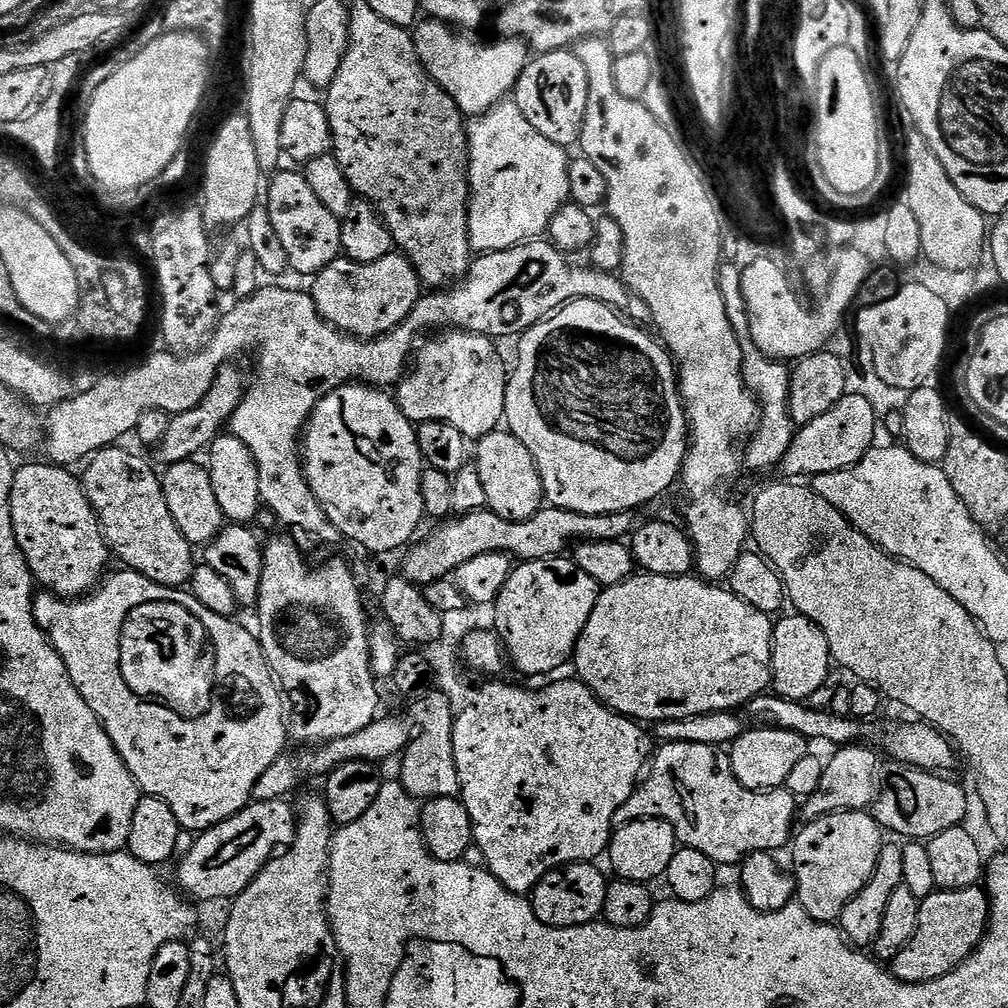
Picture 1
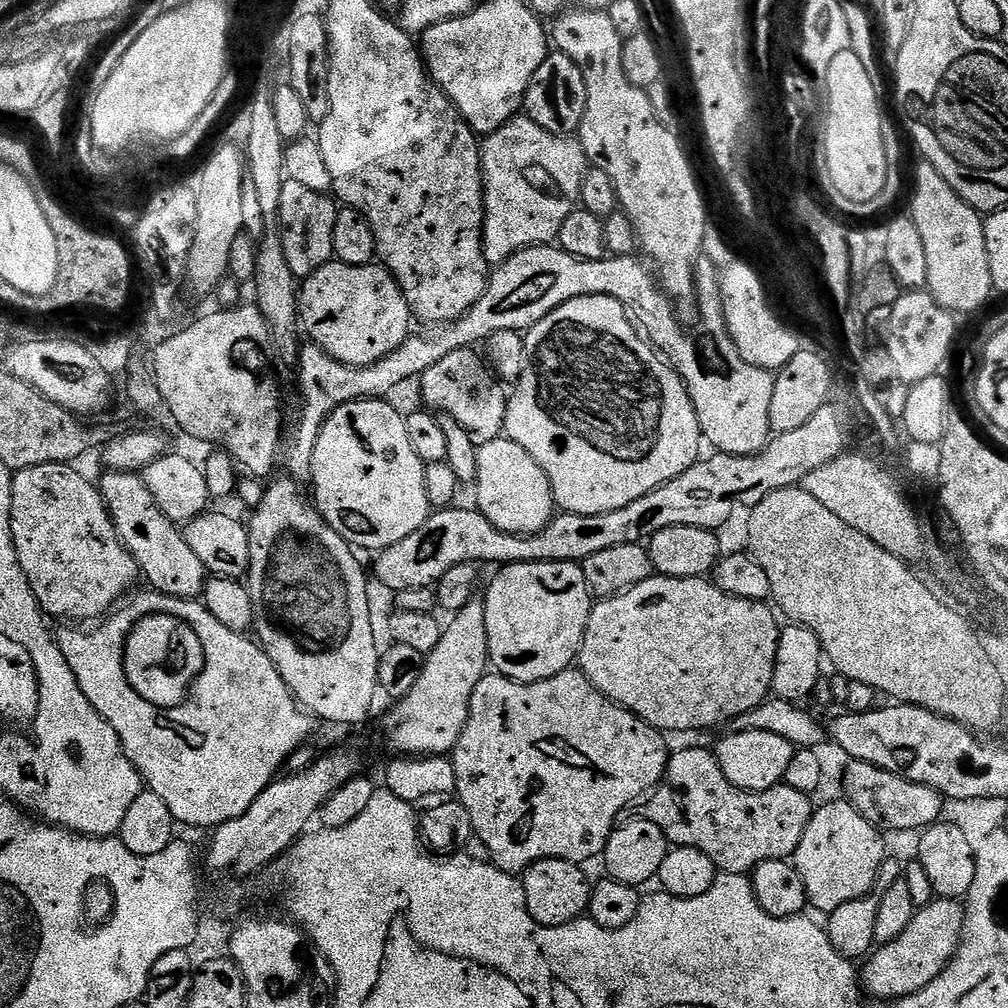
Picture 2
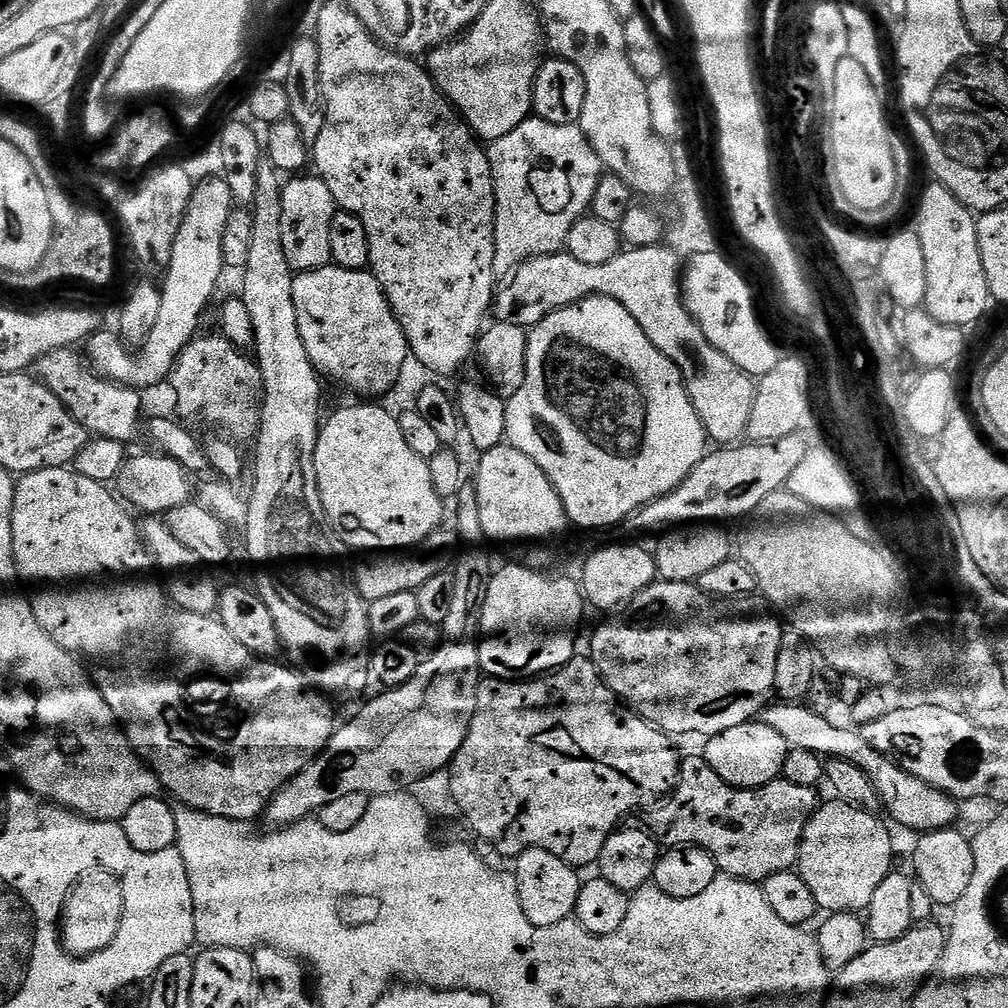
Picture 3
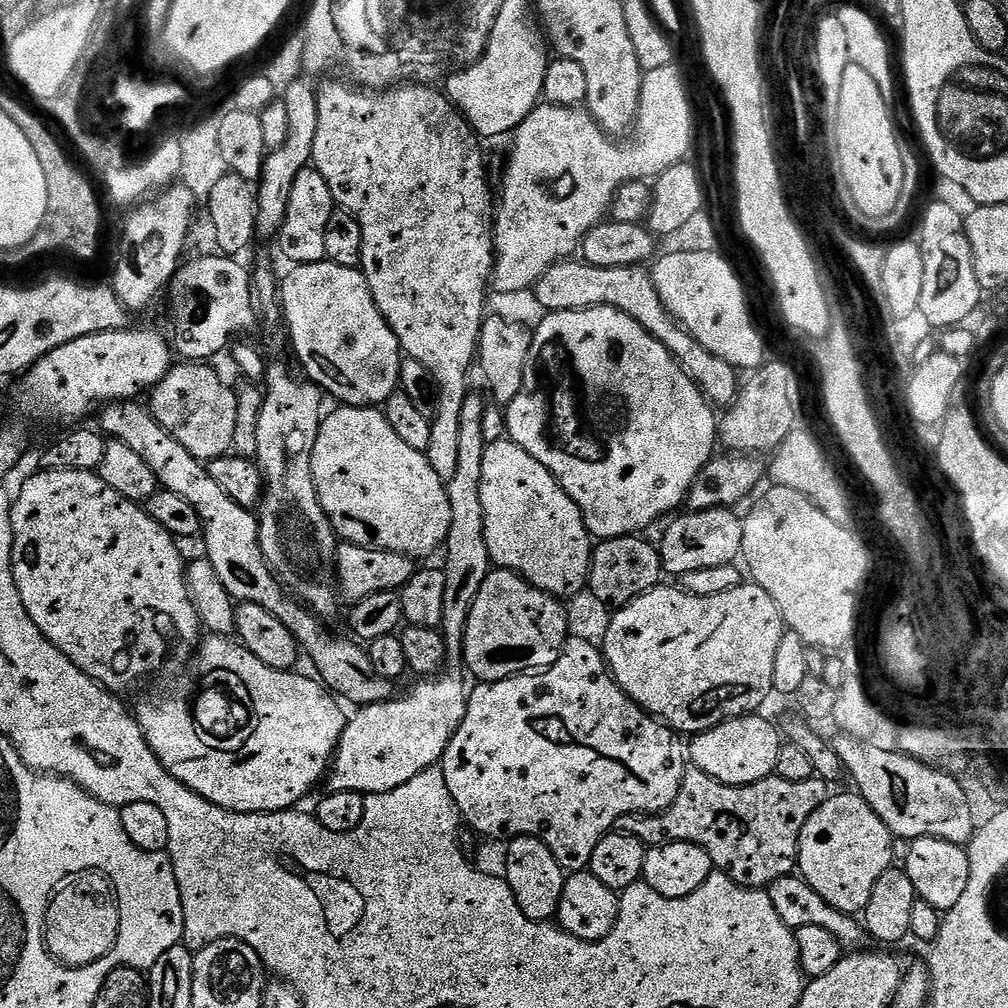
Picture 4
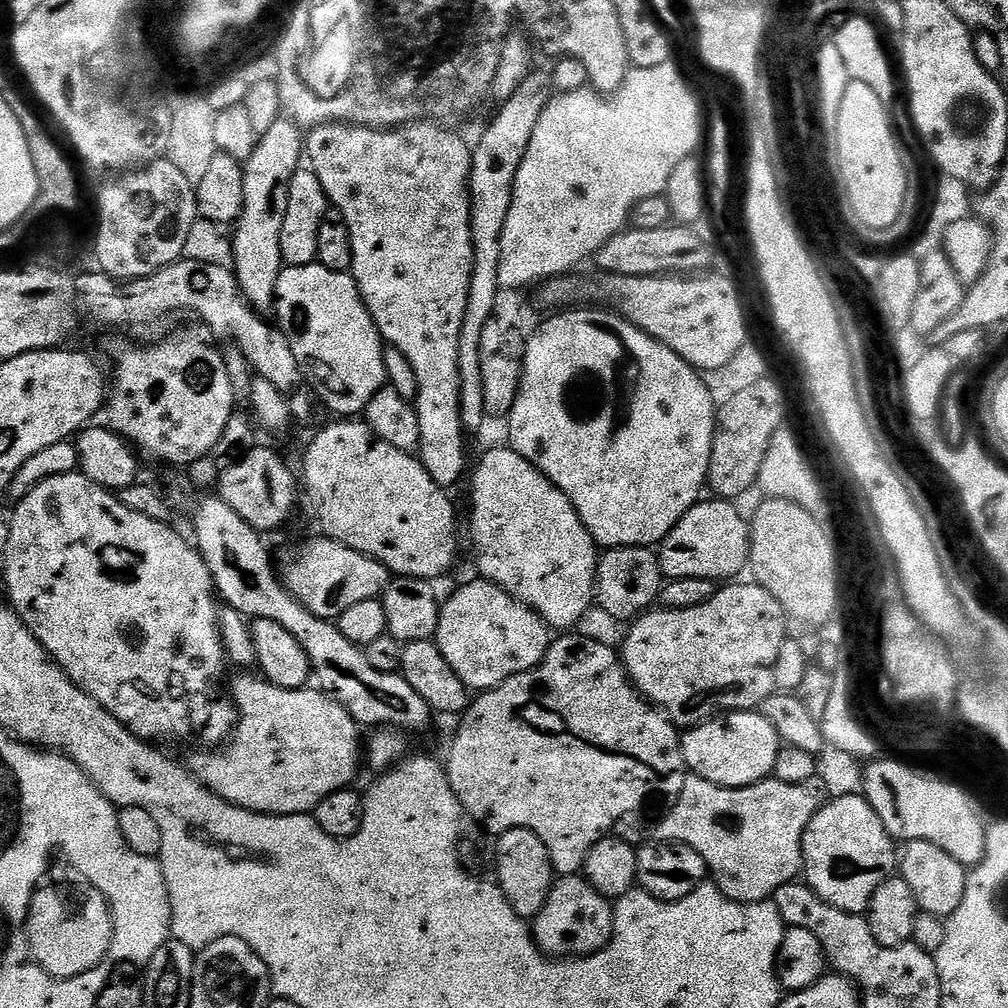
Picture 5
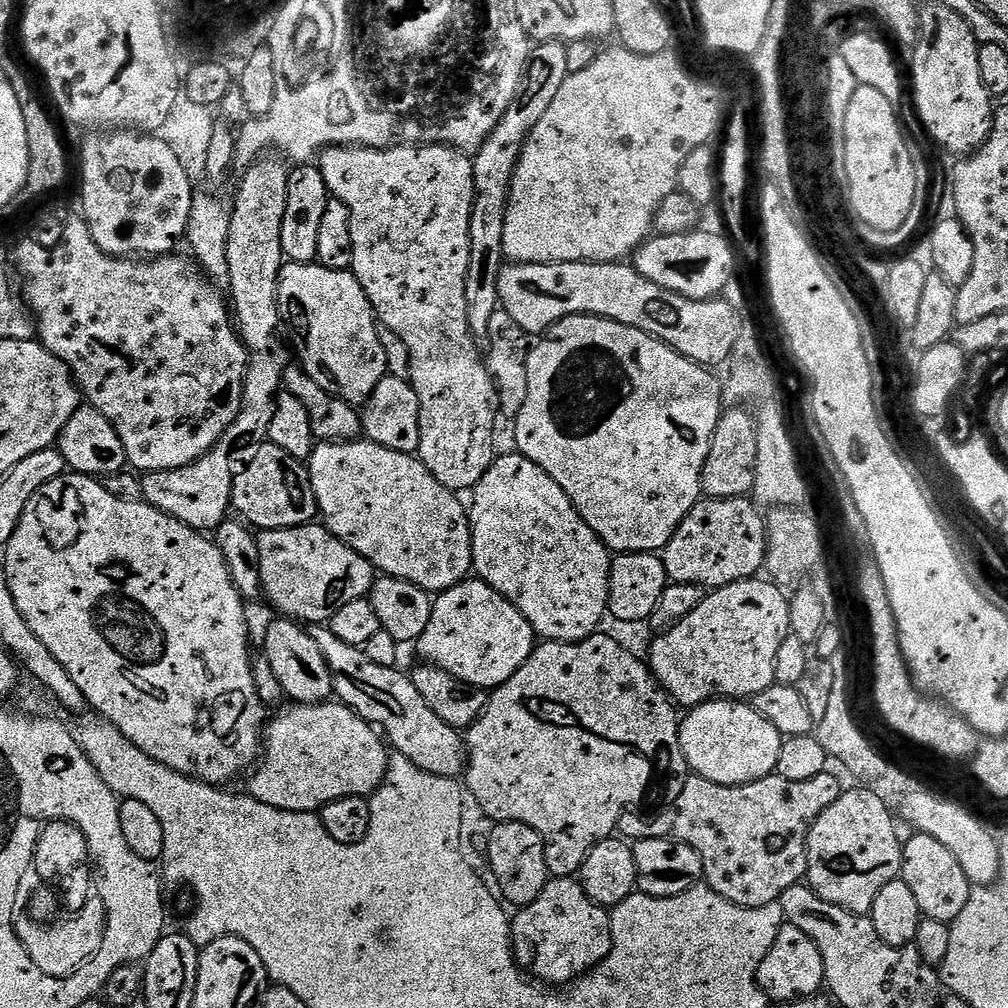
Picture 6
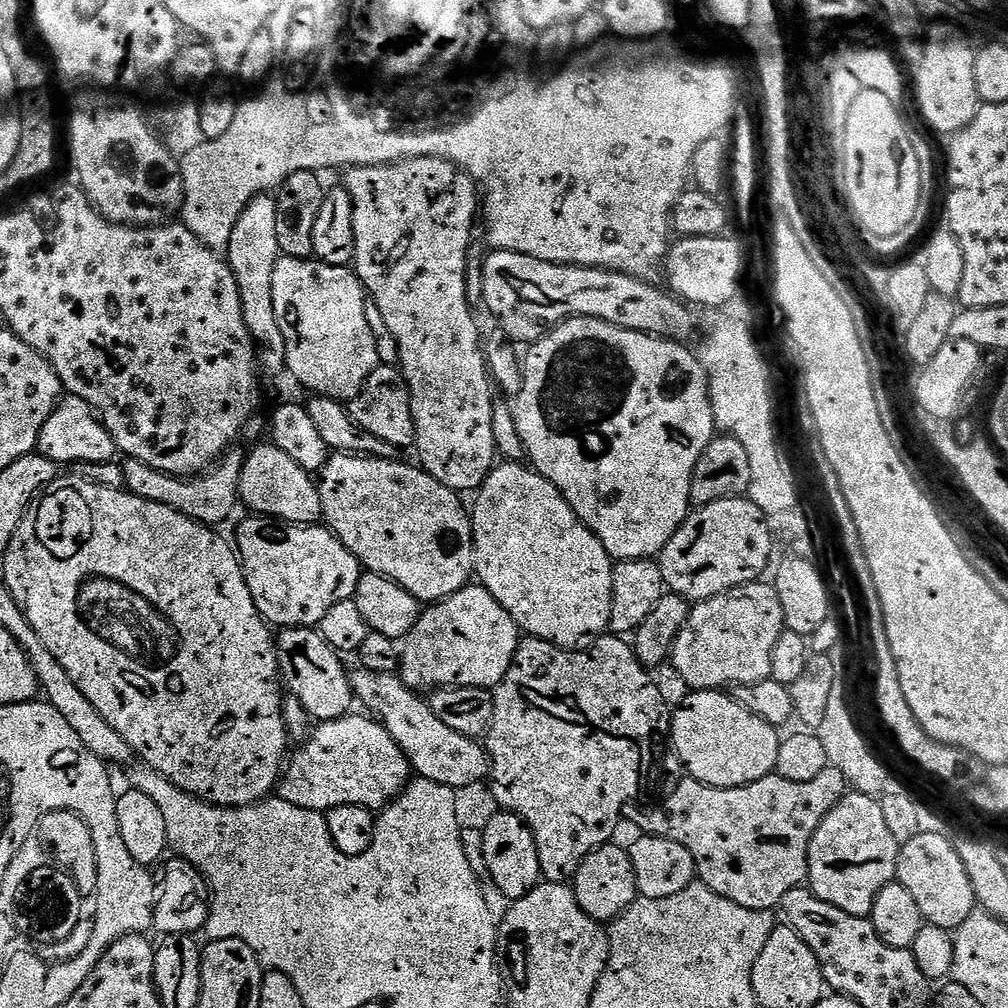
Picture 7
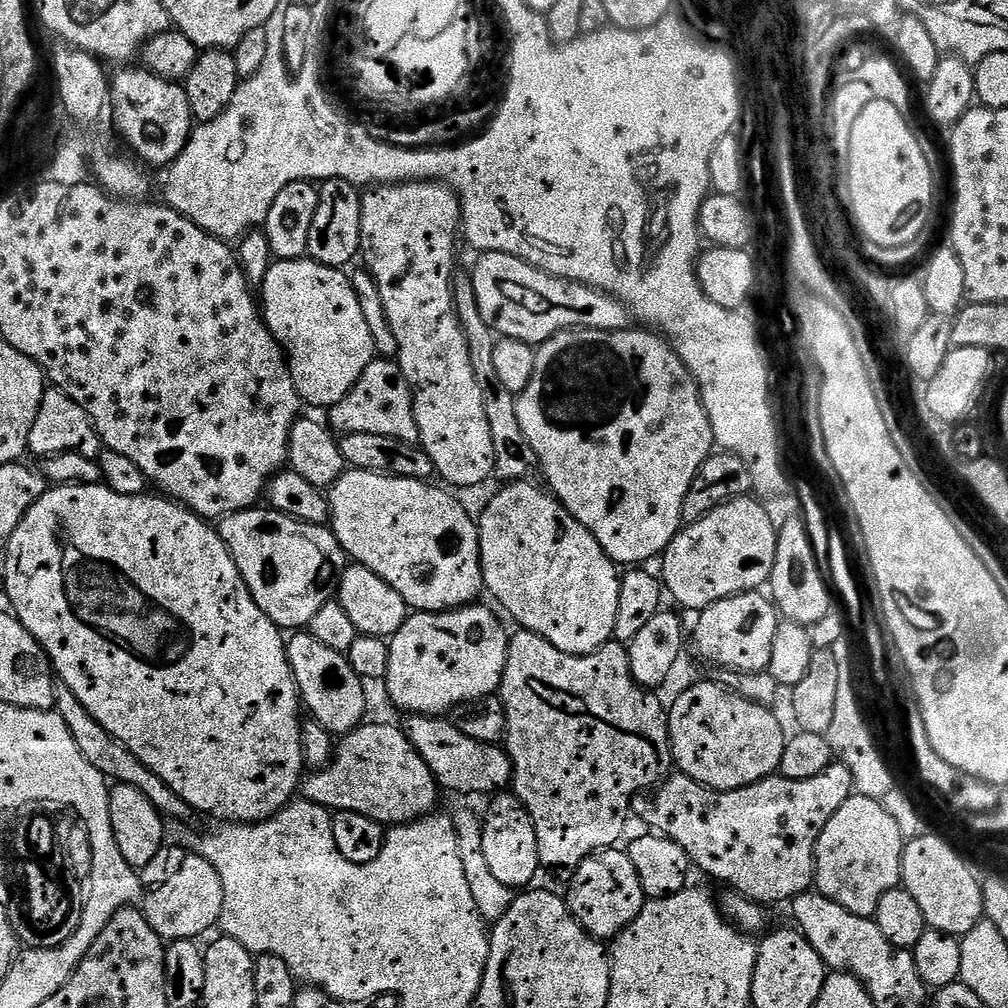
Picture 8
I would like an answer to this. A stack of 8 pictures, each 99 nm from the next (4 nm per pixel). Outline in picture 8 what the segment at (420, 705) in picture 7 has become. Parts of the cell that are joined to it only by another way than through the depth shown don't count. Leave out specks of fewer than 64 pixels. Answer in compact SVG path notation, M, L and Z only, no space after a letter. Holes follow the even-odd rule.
M412 714L407 717L406 735L414 750L430 766L430 770L436 775L436 783L441 789L449 788L452 792L488 792L496 794L507 789L512 783L512 759L508 757L503 747L493 744L483 744L474 738L467 737L462 731L455 728L451 719L437 718L435 716L422 716Z

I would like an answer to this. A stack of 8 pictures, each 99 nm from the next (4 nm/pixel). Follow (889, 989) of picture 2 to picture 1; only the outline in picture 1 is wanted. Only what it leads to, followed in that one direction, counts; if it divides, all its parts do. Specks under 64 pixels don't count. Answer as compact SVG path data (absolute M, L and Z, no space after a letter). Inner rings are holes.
M983 887L945 888L929 894L920 902L918 930L914 938L890 961L890 971L904 984L925 984L950 974L974 949L984 941L988 930L988 894Z

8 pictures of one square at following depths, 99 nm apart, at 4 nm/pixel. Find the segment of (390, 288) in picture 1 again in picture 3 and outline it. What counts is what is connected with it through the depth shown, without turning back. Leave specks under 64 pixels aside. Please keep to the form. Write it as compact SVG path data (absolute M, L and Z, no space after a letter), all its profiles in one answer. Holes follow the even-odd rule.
M329 266L327 268L319 268L313 272L302 272L292 281L292 293L294 294L294 310L298 314L298 334L302 334L302 346L306 346L306 354L310 354L310 362L316 367L317 373L325 381L333 380L334 383L341 384L342 387L349 388L352 392L357 392L360 395L357 397L383 397L384 393L394 384L395 379L398 378L399 370L402 369L402 364L406 362L410 353L406 342L406 334L402 330L402 326L394 318L392 307L388 305L386 294L382 290L380 283L373 278L371 271L359 272L358 270L346 270L345 268Z

